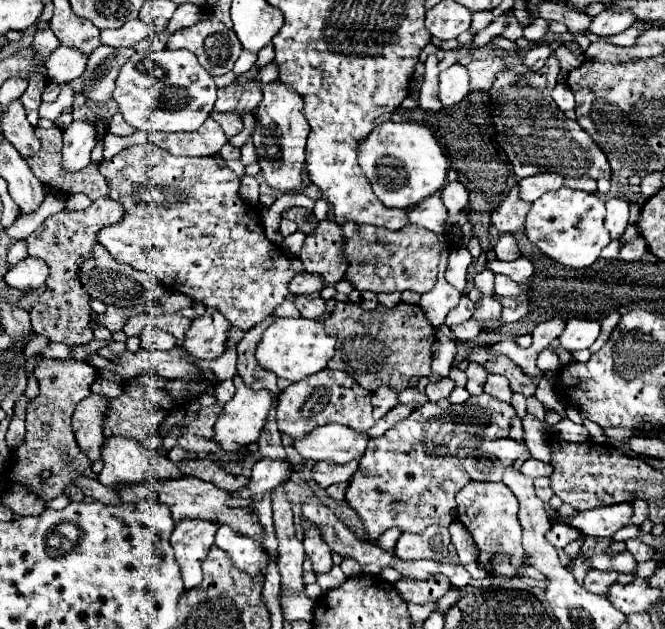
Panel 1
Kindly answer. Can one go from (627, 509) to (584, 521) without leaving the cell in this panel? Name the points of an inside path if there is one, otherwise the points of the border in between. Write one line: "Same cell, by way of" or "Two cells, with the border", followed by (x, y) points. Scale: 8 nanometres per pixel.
Same cell, by way of (595, 515)

